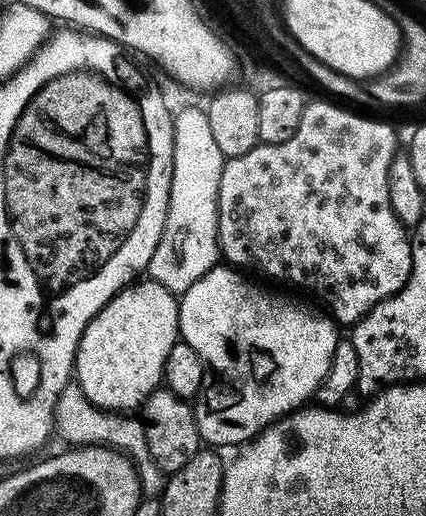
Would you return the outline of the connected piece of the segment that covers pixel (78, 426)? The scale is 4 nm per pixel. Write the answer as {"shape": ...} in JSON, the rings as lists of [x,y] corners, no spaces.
{"shape":[[[70,384],[63,388],[63,392],[57,401],[57,416],[55,419],[55,430],[65,444],[78,446],[112,446],[120,450],[122,454],[128,454],[133,459],[133,465],[137,473],[141,475],[141,489],[146,495],[160,495],[163,489],[163,475],[161,469],[153,463],[153,457],[147,448],[147,436],[145,435],[145,424],[140,417],[130,416],[125,412],[114,412],[104,410],[83,393],[80,386]]]}

